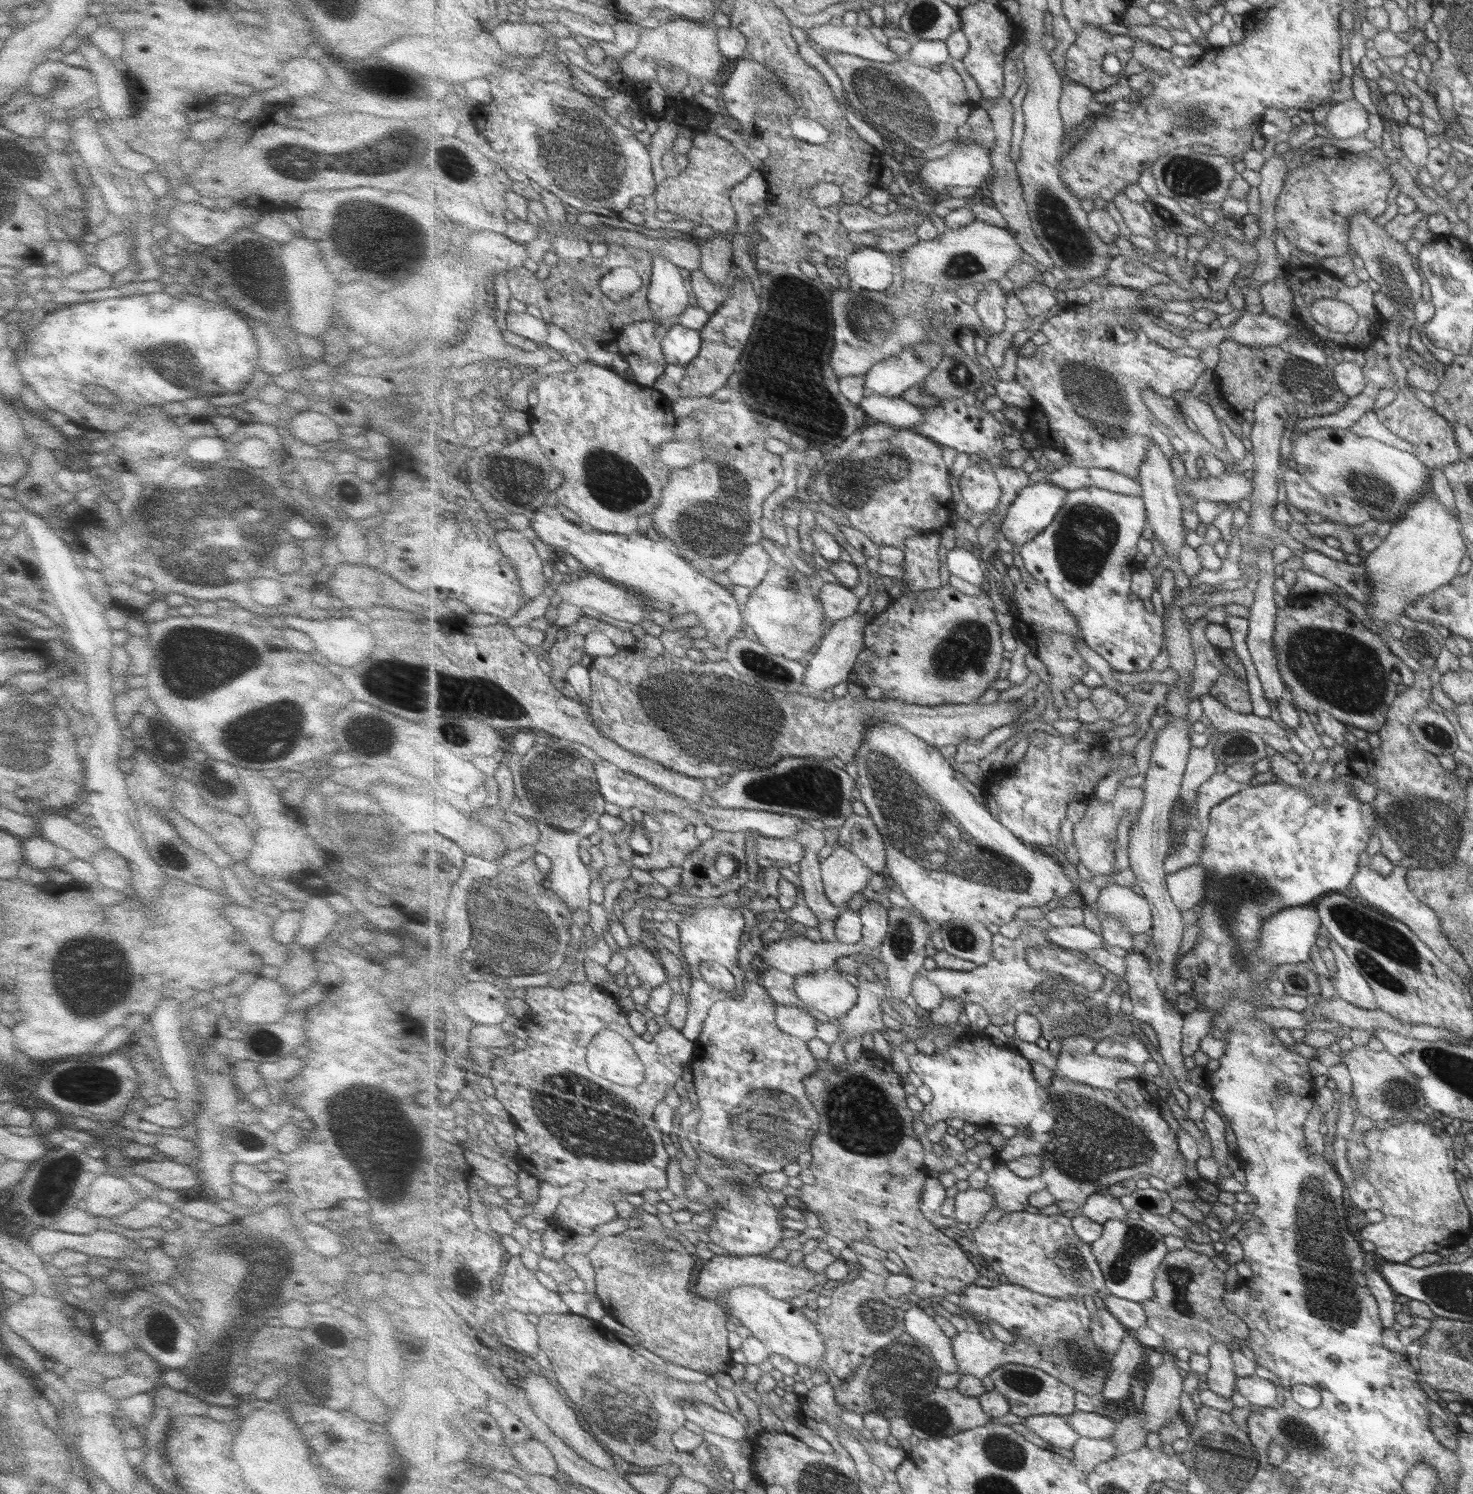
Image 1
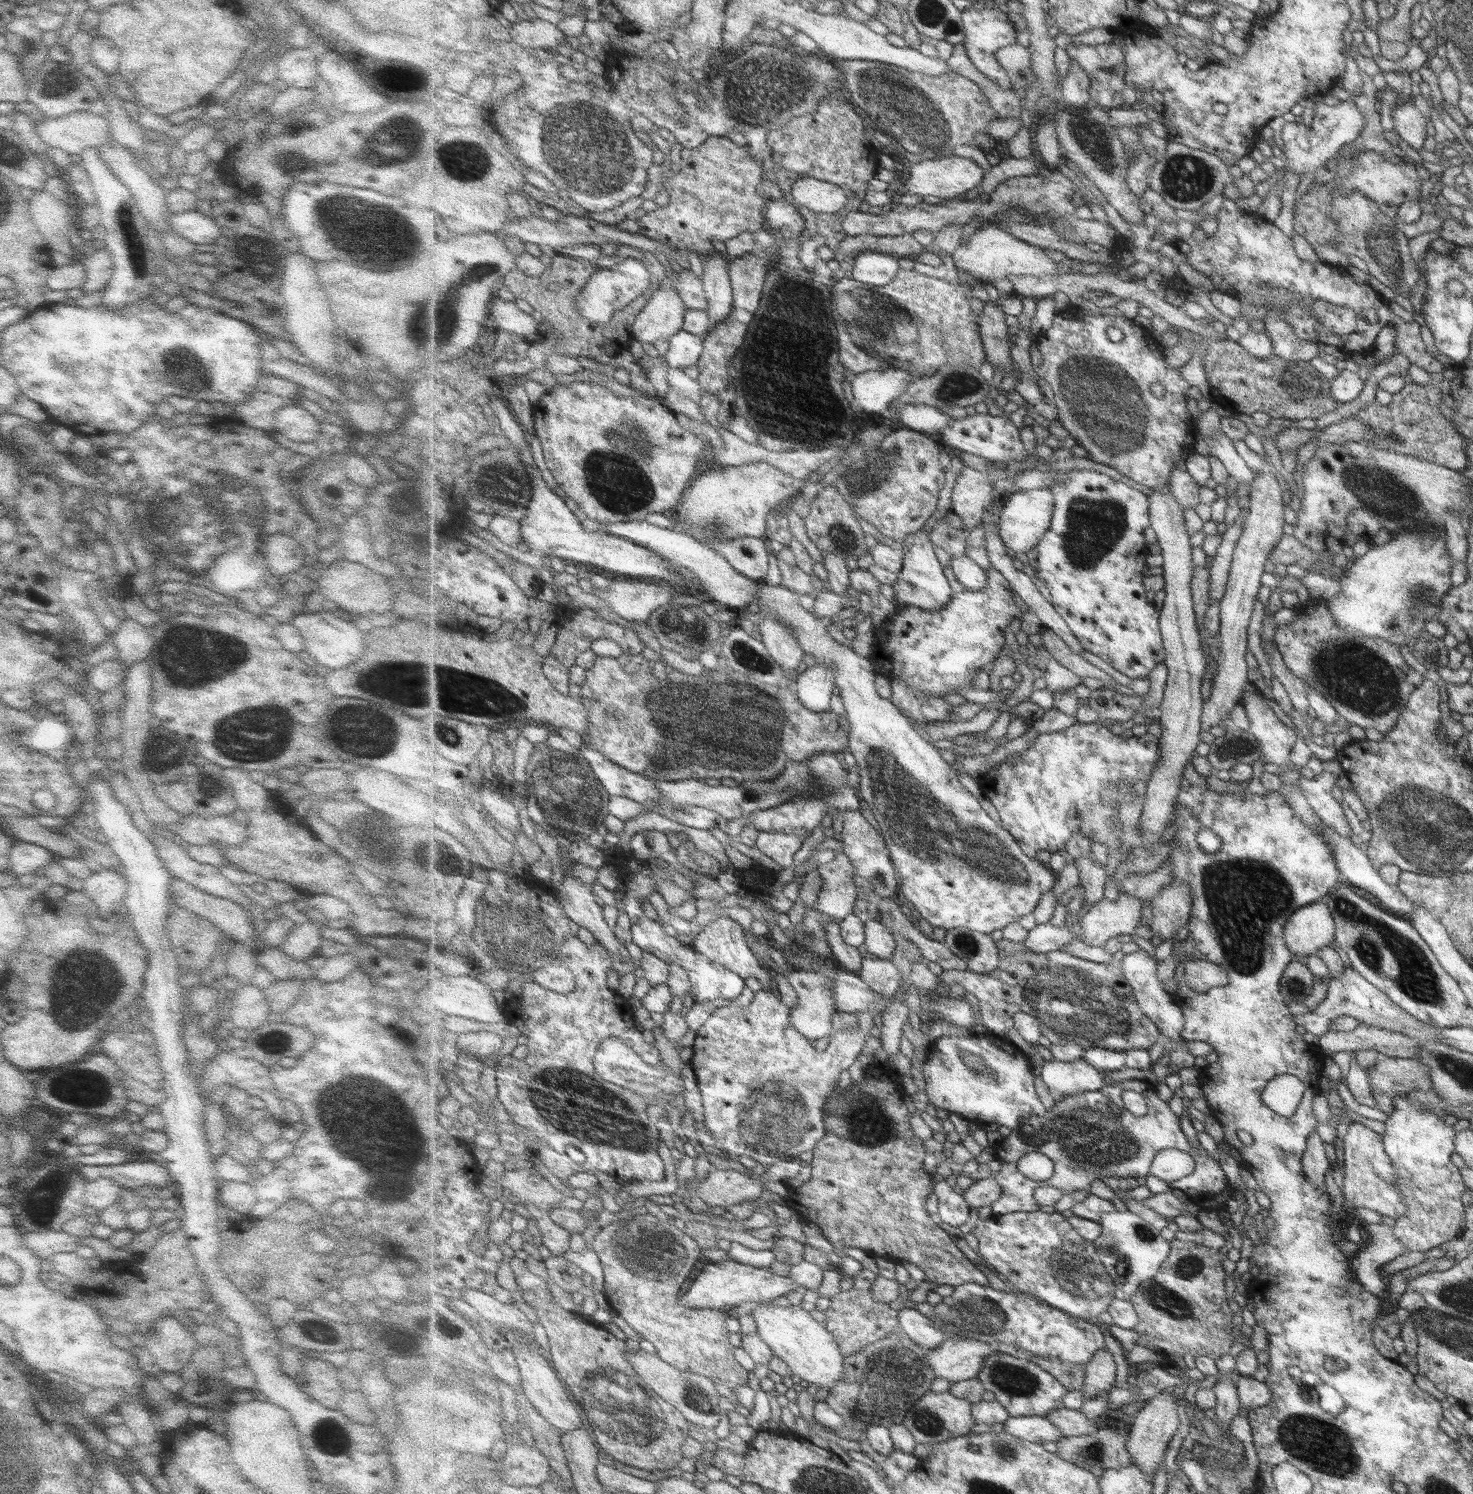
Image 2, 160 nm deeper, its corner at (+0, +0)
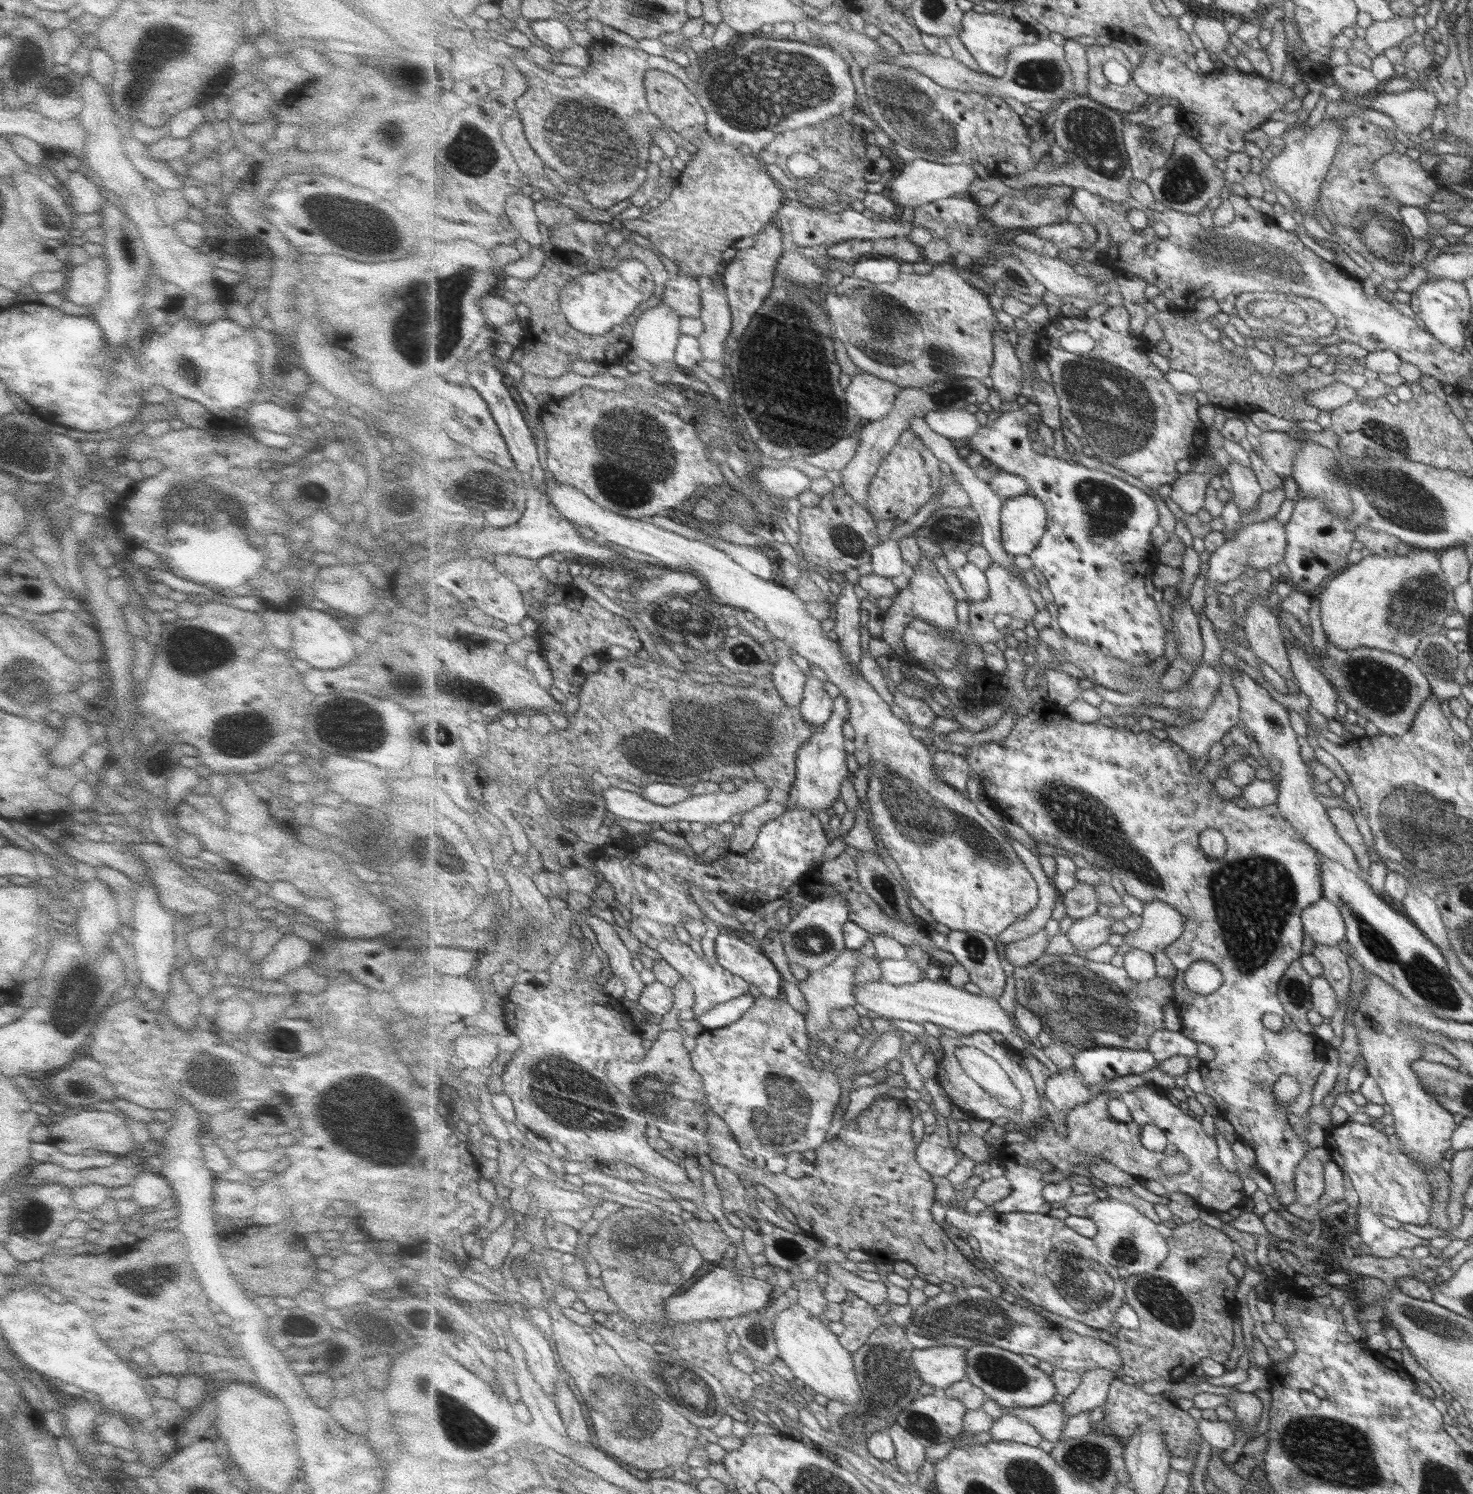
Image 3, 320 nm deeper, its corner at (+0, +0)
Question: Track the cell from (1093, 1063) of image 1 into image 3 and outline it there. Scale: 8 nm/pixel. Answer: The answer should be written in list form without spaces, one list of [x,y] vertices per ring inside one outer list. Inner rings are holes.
[[[1074,1067],[1059,1071],[1060,1073],[1051,1073],[1048,1077],[1045,1095],[1052,1106],[1067,1117],[1076,1106],[1089,1102],[1094,1096],[1091,1095],[1089,1085],[1075,1072]]]

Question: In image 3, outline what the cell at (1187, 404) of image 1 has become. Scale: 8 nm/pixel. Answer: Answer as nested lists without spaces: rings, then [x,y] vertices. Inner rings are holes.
[[[1231,458],[1225,472],[1232,484],[1232,498],[1241,509],[1242,514],[1252,512],[1260,505],[1260,499],[1265,496],[1258,476],[1250,468],[1245,468]]]

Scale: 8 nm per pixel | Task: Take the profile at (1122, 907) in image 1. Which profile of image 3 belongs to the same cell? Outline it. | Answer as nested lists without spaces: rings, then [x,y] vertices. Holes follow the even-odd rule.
[[[1099,913],[1082,918],[1073,923],[1068,930],[1069,941],[1075,947],[1077,955],[1087,956],[1087,952],[1106,944],[1111,932],[1111,924],[1118,918],[1101,916]]]

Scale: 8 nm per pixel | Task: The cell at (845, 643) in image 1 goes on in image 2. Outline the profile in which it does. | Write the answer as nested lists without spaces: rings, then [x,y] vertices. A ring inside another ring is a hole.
[[[815,664],[799,674],[794,690],[807,709],[813,712],[825,712],[831,708],[835,687],[837,687],[835,671],[831,667]]]

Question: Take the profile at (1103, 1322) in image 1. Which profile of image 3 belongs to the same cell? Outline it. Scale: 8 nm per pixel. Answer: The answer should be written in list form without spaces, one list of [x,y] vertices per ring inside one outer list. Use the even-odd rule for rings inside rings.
[[[1094,1368],[1083,1374],[1080,1385],[1063,1403],[1068,1418],[1103,1406],[1115,1378],[1113,1372],[1104,1368]]]

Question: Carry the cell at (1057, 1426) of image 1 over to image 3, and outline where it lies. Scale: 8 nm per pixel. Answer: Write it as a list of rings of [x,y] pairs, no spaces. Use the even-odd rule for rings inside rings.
[[[1002,1414],[991,1428],[991,1437],[995,1442],[1019,1442],[1029,1446],[1039,1446],[1043,1436],[1035,1427],[1021,1421],[1013,1414]]]

